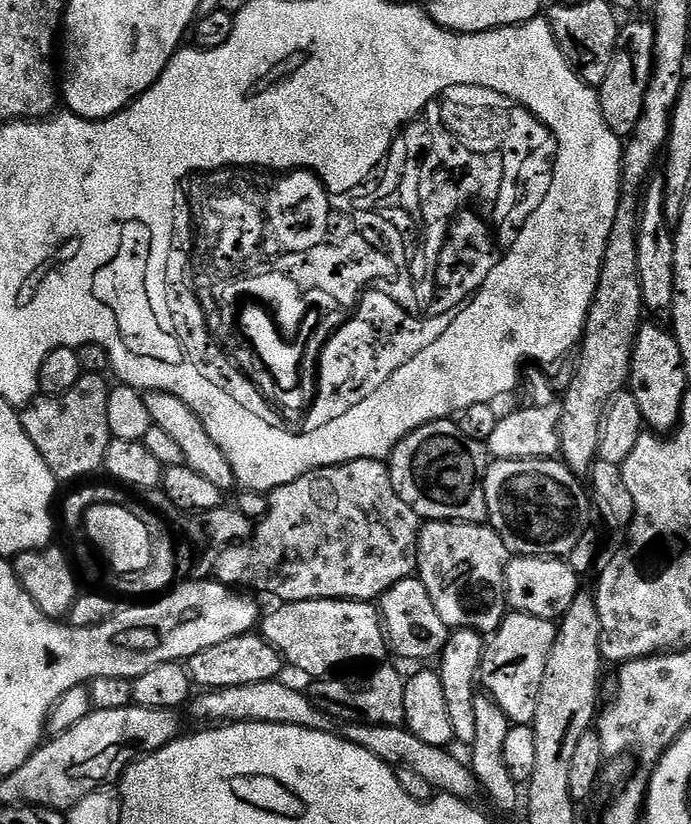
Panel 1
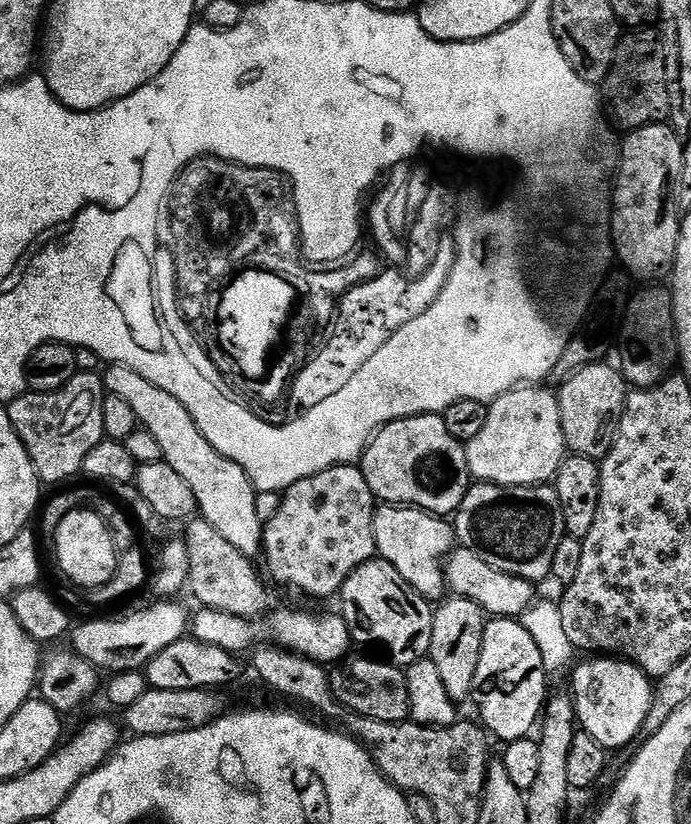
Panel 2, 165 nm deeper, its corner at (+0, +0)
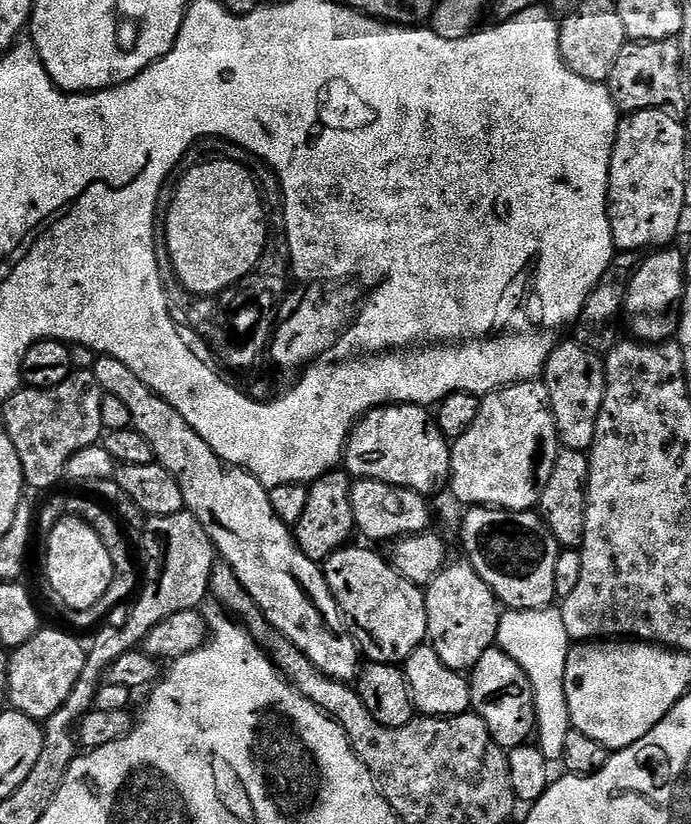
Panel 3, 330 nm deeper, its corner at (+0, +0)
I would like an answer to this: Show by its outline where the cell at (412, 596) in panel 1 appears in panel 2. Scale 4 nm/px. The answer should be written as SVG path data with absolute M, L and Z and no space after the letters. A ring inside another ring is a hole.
M373 558L358 566L340 587L339 600L339 615L344 617L348 632L357 645L367 642L369 632L389 652L391 663L405 670L429 655L434 630L433 605L418 594L390 562Z

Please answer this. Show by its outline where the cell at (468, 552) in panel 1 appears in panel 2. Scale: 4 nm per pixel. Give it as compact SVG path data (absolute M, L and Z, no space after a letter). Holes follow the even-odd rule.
M384 504L377 507L374 514L374 542L379 559L390 562L418 594L422 594L429 602L440 602L445 599L446 585L444 582L444 562L448 553L457 543L453 525L443 516L433 516L430 512L424 512L420 508L410 508L402 504Z

